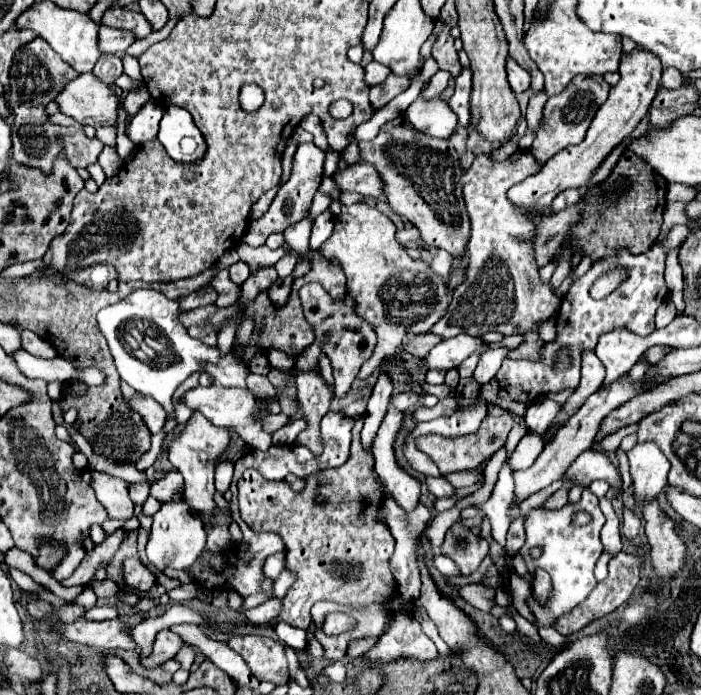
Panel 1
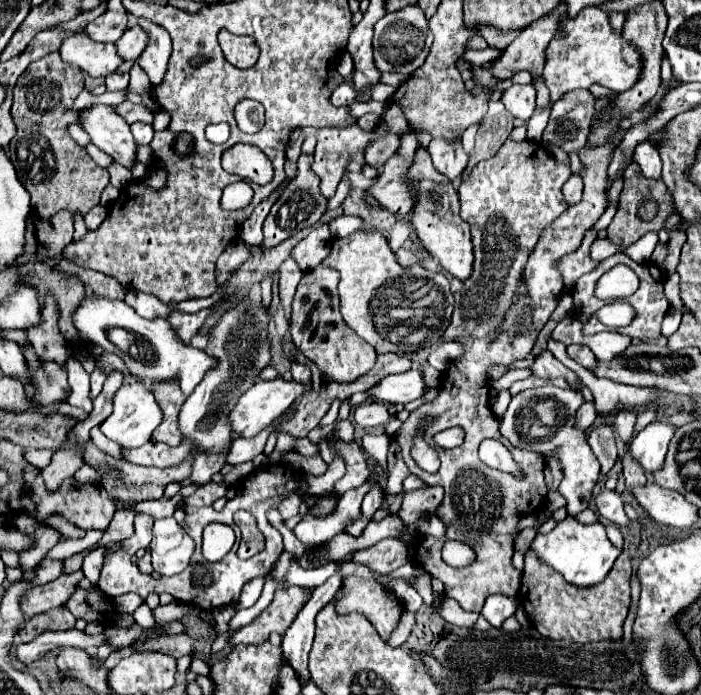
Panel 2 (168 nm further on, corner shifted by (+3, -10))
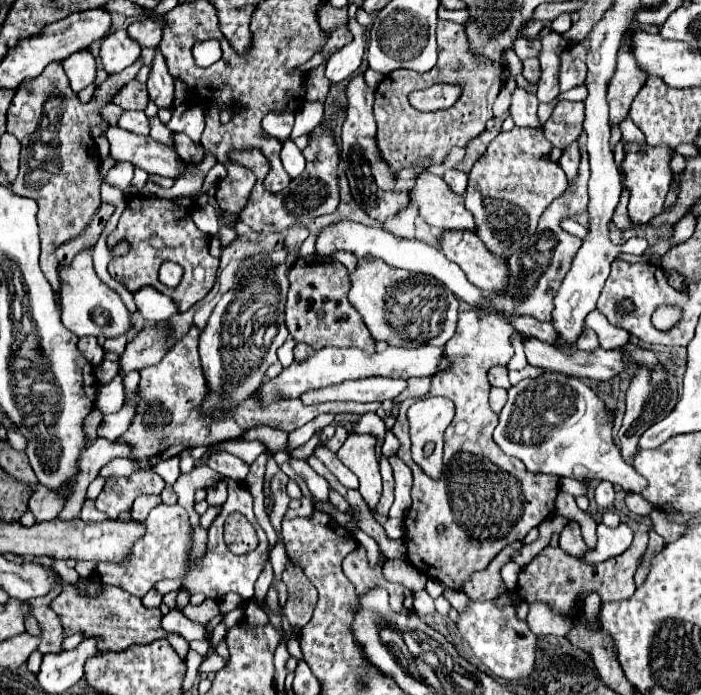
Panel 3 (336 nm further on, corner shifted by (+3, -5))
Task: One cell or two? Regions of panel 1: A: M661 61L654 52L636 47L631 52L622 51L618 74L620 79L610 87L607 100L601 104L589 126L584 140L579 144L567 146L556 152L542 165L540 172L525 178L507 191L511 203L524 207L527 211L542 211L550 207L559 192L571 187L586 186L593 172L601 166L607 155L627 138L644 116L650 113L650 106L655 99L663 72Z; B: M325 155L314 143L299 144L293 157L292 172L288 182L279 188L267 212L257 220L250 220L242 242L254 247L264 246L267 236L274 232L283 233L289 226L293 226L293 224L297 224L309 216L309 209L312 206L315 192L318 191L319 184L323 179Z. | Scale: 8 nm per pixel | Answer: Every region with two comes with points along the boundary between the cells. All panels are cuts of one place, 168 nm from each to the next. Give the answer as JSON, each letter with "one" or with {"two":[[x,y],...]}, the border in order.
{"A":"one","B":"one"}

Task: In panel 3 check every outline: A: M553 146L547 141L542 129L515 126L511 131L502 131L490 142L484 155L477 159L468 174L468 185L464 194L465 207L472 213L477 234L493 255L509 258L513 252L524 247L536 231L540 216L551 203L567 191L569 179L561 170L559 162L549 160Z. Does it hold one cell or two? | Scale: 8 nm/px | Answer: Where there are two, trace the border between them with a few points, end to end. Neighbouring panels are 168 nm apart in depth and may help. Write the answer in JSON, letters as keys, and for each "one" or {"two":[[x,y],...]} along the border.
{"A":"one"}

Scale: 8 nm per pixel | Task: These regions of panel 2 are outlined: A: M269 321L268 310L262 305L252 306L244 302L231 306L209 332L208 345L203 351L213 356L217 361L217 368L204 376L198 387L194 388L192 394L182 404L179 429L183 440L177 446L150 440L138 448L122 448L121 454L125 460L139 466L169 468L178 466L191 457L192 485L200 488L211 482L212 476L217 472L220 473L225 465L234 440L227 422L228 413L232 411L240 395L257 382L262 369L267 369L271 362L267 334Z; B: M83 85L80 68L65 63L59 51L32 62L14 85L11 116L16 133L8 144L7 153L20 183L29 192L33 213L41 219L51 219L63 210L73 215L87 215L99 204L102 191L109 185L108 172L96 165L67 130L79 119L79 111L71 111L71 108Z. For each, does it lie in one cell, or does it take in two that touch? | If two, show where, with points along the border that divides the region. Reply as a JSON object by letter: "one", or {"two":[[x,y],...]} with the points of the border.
{"A":"one","B":"one"}

